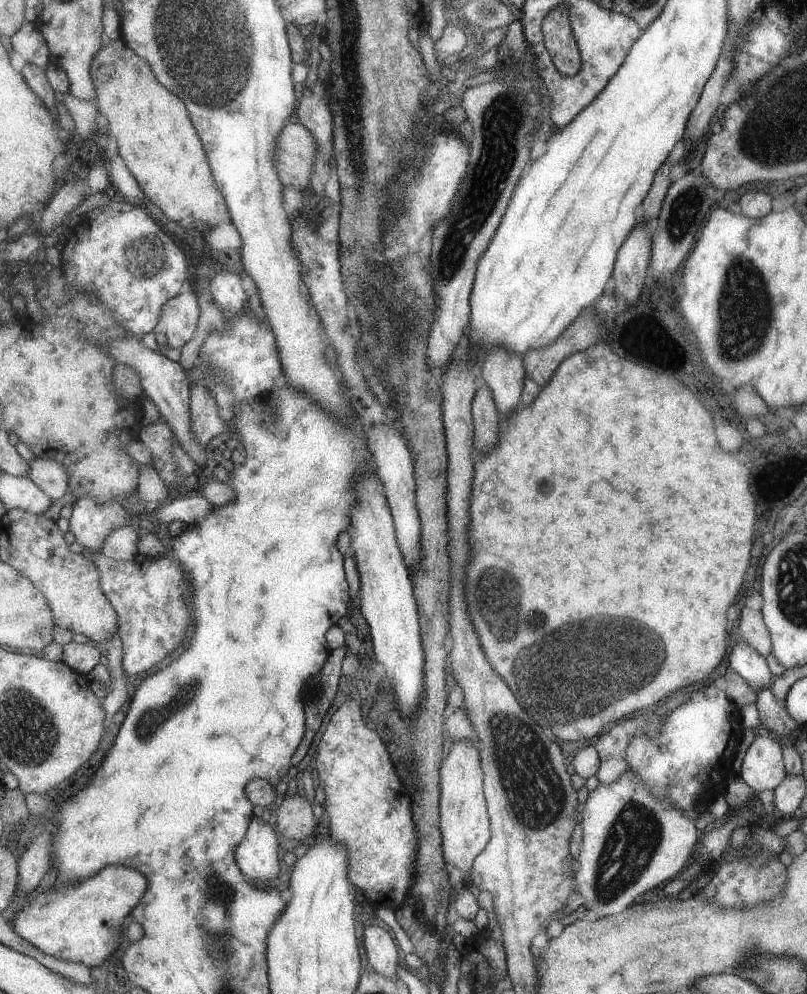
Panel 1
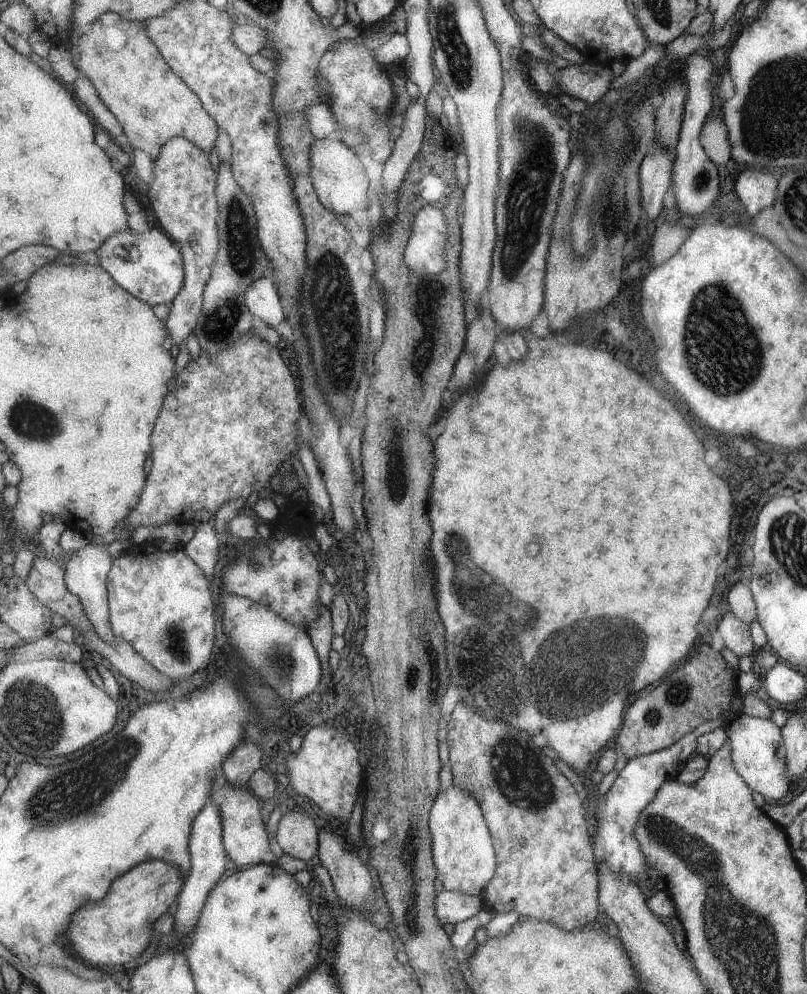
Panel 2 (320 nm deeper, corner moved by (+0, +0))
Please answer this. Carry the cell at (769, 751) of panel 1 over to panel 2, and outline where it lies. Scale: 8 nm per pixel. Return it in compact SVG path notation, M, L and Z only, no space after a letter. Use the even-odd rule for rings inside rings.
M739 712L733 720L725 726L727 742L731 745L731 757L734 768L744 779L745 784L769 798L769 800L779 800L787 794L789 788L789 778L787 772L786 750L783 748L784 738L779 734L779 728L769 719L750 717Z

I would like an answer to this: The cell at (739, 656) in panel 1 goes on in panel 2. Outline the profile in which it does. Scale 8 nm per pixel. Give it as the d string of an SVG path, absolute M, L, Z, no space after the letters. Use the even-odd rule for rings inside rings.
M727 611L714 629L719 632L723 646L737 656L752 655L755 645L751 641L749 625L741 622L731 611Z

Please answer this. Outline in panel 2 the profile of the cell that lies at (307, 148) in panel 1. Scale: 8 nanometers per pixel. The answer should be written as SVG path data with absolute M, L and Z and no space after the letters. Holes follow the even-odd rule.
M333 136L312 142L312 181L320 201L335 214L348 214L351 210L365 210L371 201L367 200L369 180L357 156L345 148L343 143Z

